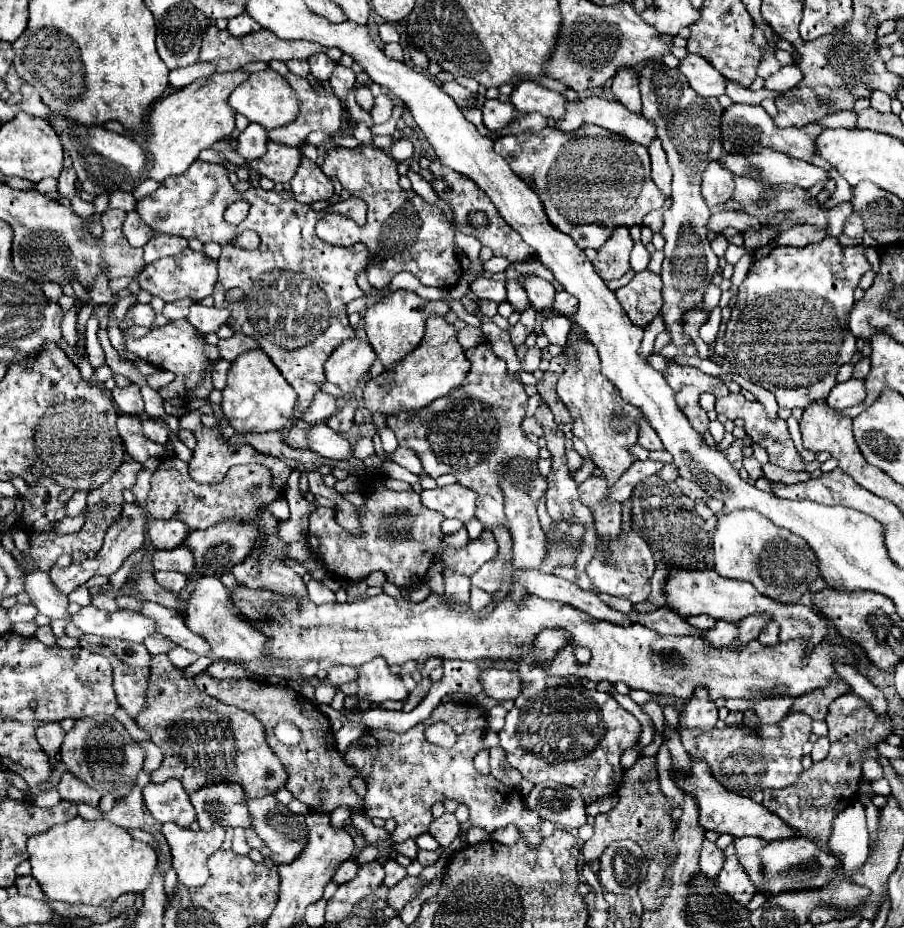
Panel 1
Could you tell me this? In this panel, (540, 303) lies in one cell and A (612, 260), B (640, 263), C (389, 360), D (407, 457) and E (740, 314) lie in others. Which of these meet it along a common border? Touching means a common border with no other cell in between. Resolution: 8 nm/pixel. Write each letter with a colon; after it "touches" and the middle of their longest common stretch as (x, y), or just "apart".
A: apart
B: apart
C: apart
D: apart
E: apart

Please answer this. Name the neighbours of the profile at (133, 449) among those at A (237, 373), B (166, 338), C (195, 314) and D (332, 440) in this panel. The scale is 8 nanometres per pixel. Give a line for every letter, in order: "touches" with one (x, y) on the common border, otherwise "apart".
A: apart
B: apart
C: apart
D: apart

